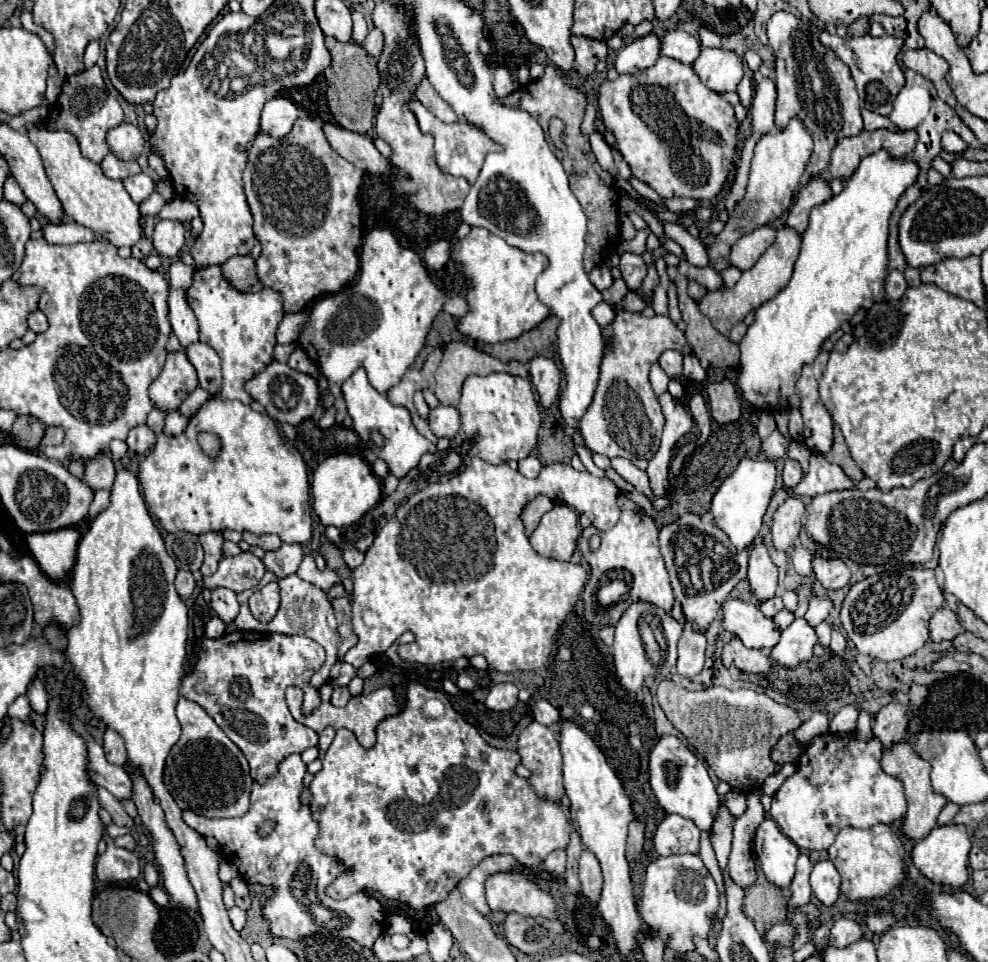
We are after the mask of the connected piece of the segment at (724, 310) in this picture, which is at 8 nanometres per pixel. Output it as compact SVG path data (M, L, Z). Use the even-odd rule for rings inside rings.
M780 224L776 228L776 240L768 246L764 256L760 256L760 260L750 270L742 272L742 278L734 288L706 292L706 296L698 302L702 314L706 314L722 334L728 334L736 322L744 320L744 316L748 312L758 310L764 302L774 298L776 292L790 280L792 270L794 270L794 262L800 252L800 240L802 240L802 236L794 228L790 228L788 224Z

